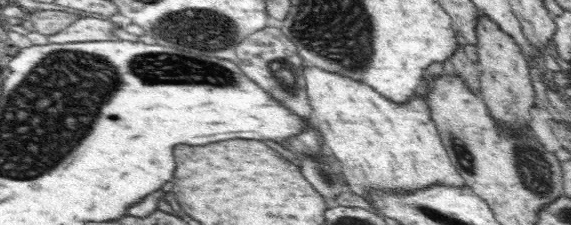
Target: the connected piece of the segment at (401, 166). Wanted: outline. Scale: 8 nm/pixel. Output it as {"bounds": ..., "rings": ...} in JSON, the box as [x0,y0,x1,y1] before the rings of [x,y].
{"bounds":[303,67,466,200],"rings":[[[307,67],[303,76],[307,81],[306,95],[309,95],[309,103],[313,105],[313,113],[311,113],[313,127],[321,131],[325,143],[329,145],[333,155],[339,159],[337,163],[341,163],[339,167],[343,169],[341,174],[348,189],[355,195],[367,200],[371,189],[408,193],[427,189],[431,185],[449,187],[466,185],[442,144],[438,129],[430,116],[430,109],[425,99],[421,97],[421,90],[416,92],[407,103],[393,103],[363,83],[357,83],[333,73],[325,73],[315,67]]]}

